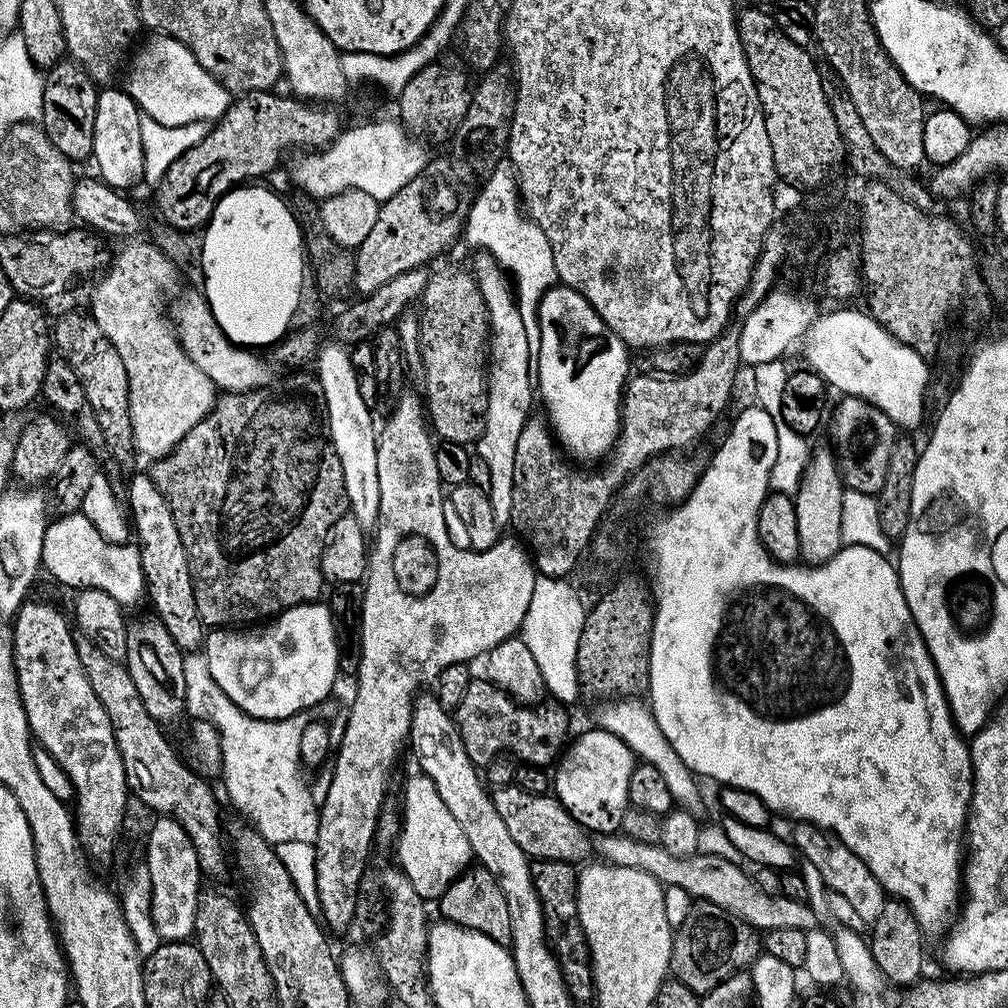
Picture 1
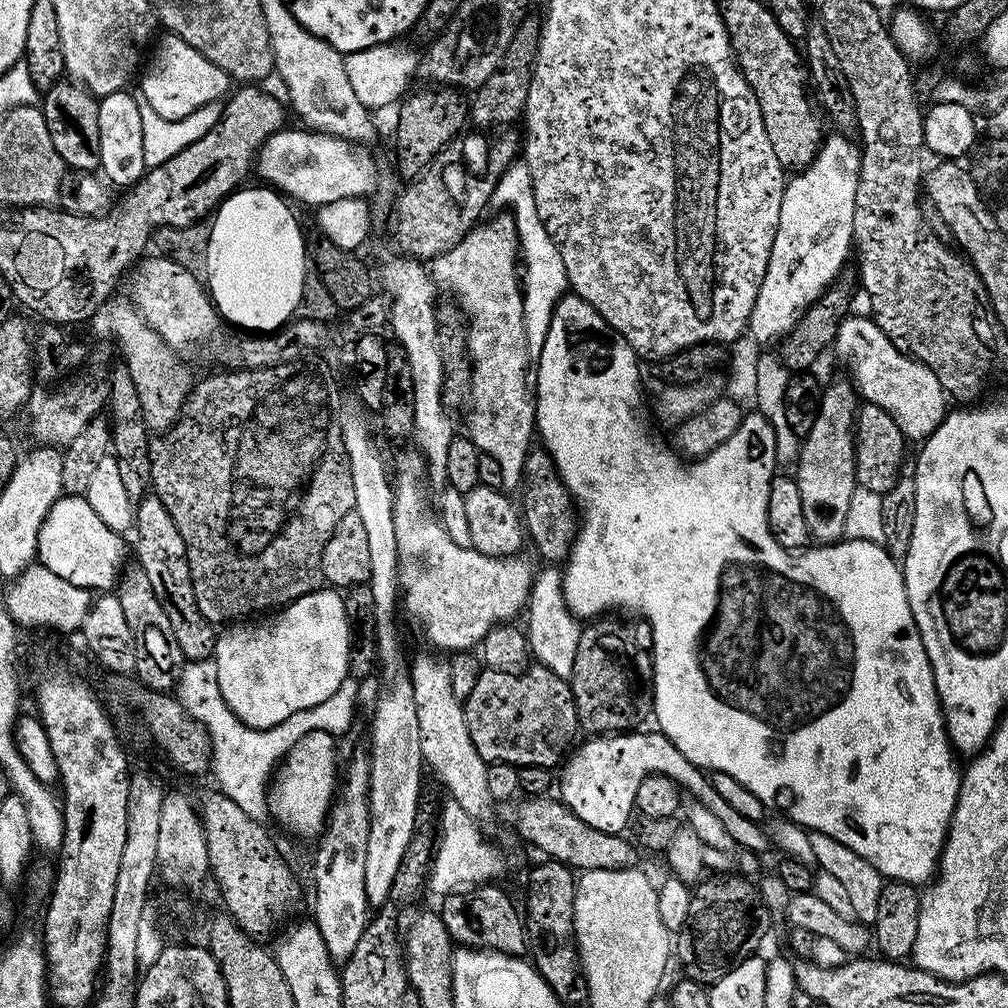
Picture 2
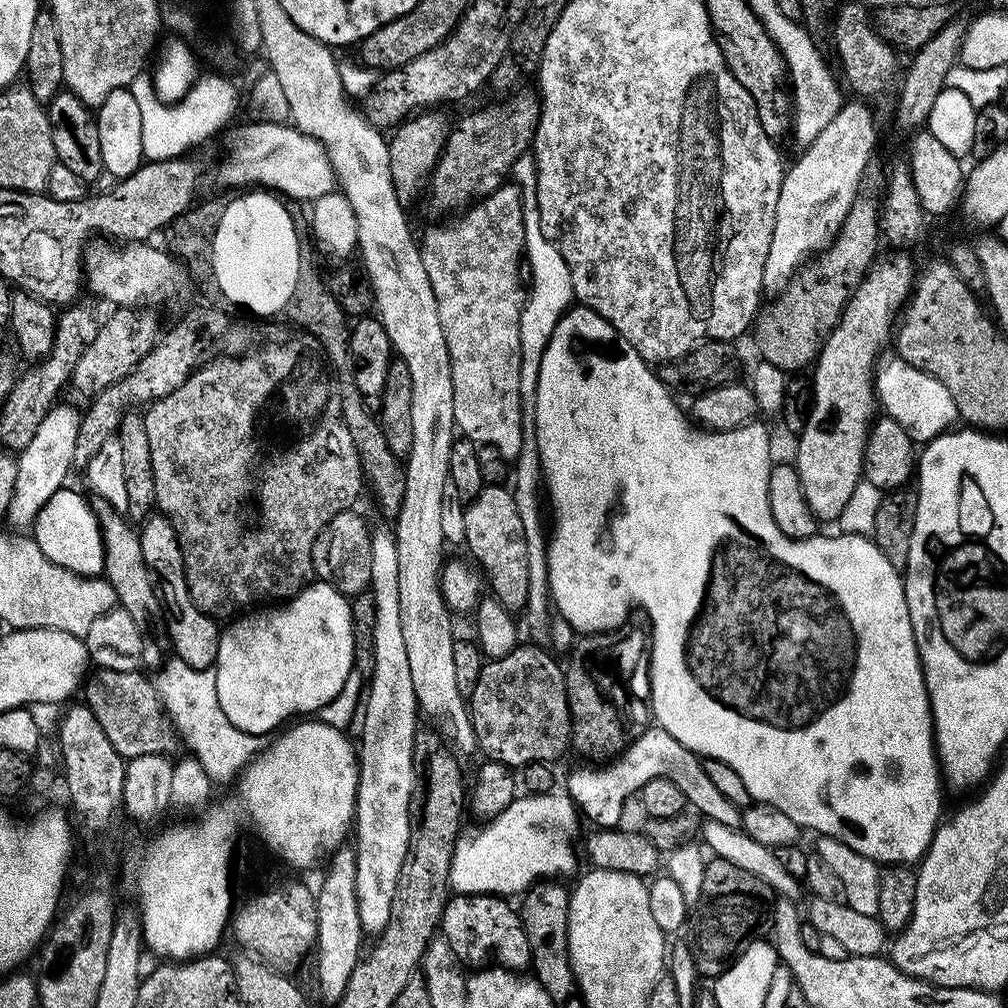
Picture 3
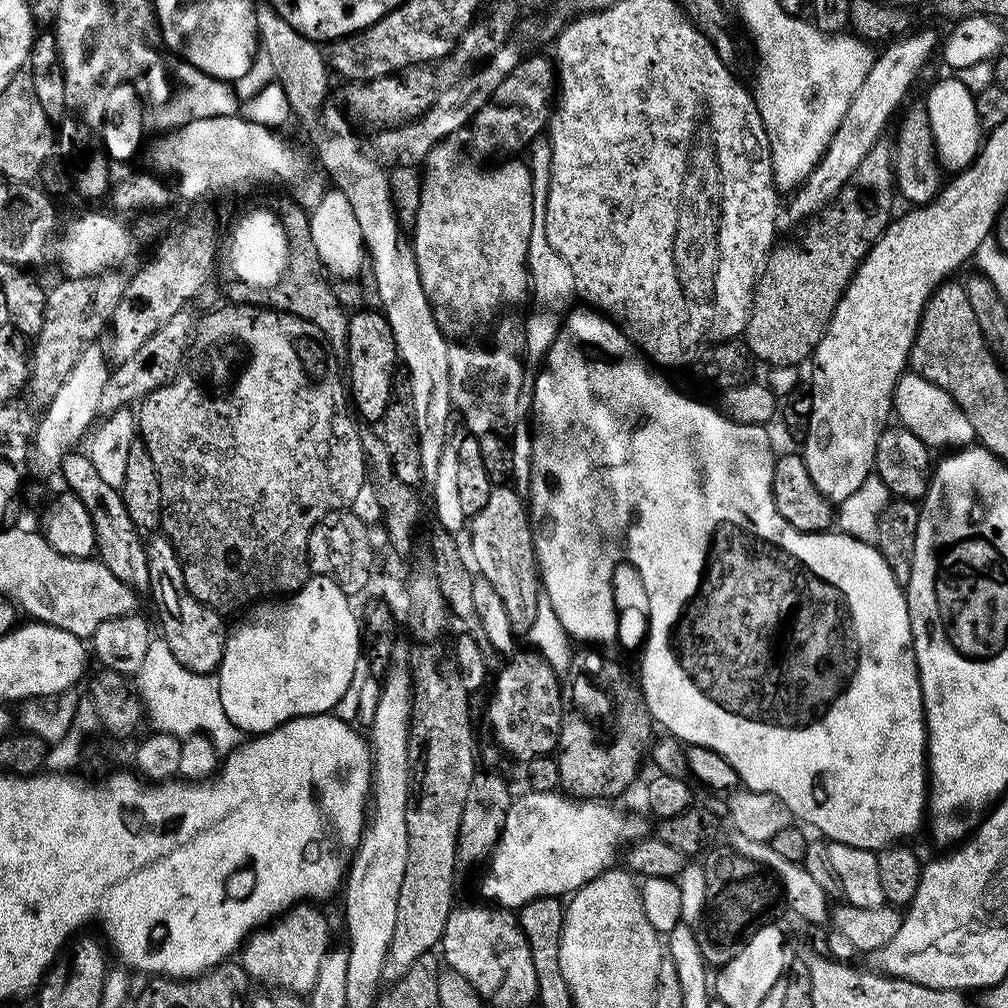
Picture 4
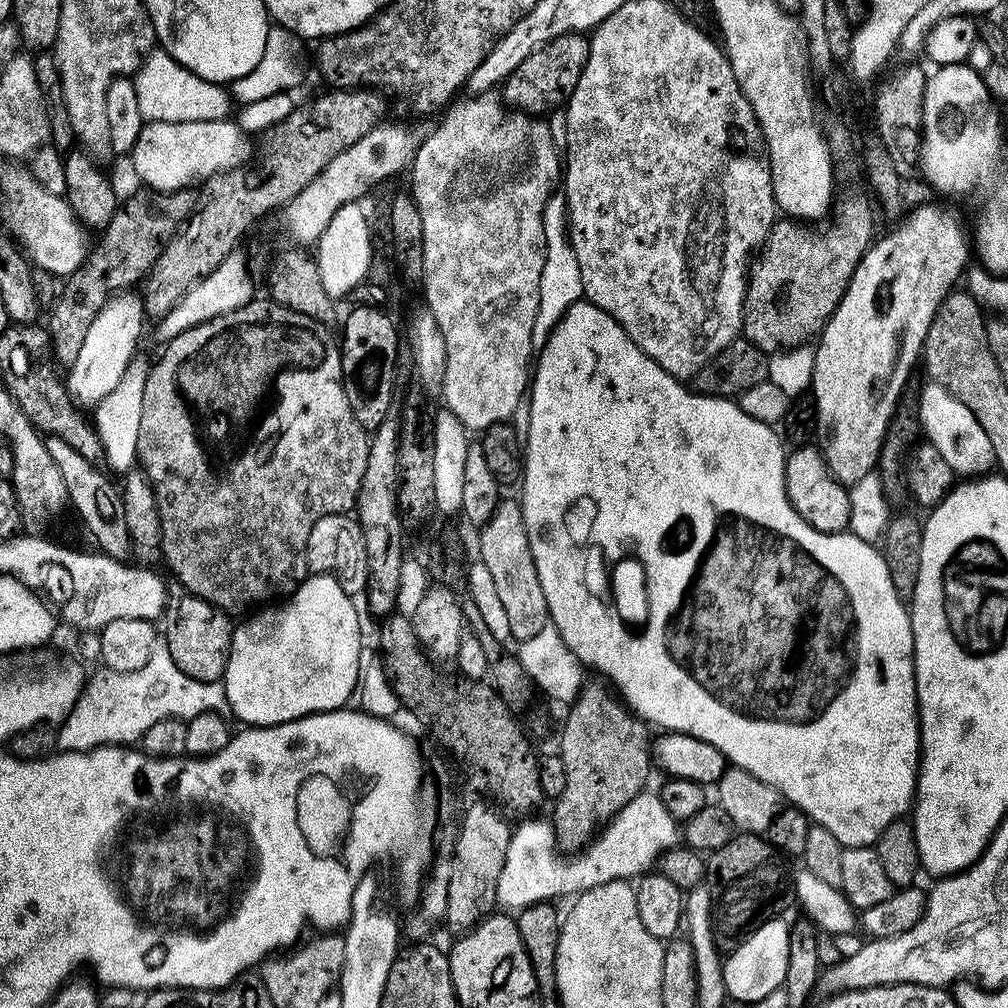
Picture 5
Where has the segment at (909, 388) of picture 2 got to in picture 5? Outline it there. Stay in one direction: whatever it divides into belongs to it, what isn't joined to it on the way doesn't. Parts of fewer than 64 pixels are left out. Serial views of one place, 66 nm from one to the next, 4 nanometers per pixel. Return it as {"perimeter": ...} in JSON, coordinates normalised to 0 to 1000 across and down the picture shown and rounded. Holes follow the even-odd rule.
{"perimeter":[[[918,380],[913,389],[913,398],[909,401],[908,416],[911,418],[912,428],[917,428],[916,436],[938,454],[945,469],[952,474],[968,474],[973,470],[985,467],[984,443],[982,435],[978,435],[978,427],[970,423],[970,415],[950,399],[950,395],[942,392],[938,385],[930,381]]]}

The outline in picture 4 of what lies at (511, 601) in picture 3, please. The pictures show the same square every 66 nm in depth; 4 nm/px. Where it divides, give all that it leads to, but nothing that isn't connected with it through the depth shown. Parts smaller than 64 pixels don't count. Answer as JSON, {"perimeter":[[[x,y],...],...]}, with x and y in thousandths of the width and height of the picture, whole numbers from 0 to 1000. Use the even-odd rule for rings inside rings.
{"perimeter":[[[508,482],[489,483],[482,502],[478,502],[474,510],[466,513],[463,532],[464,540],[468,543],[466,556],[471,566],[480,571],[482,577],[490,581],[494,593],[498,593],[509,627],[513,632],[523,632],[530,613],[533,612],[534,589],[538,580],[536,565],[532,562],[532,543],[528,533],[526,505],[521,493]]]}

